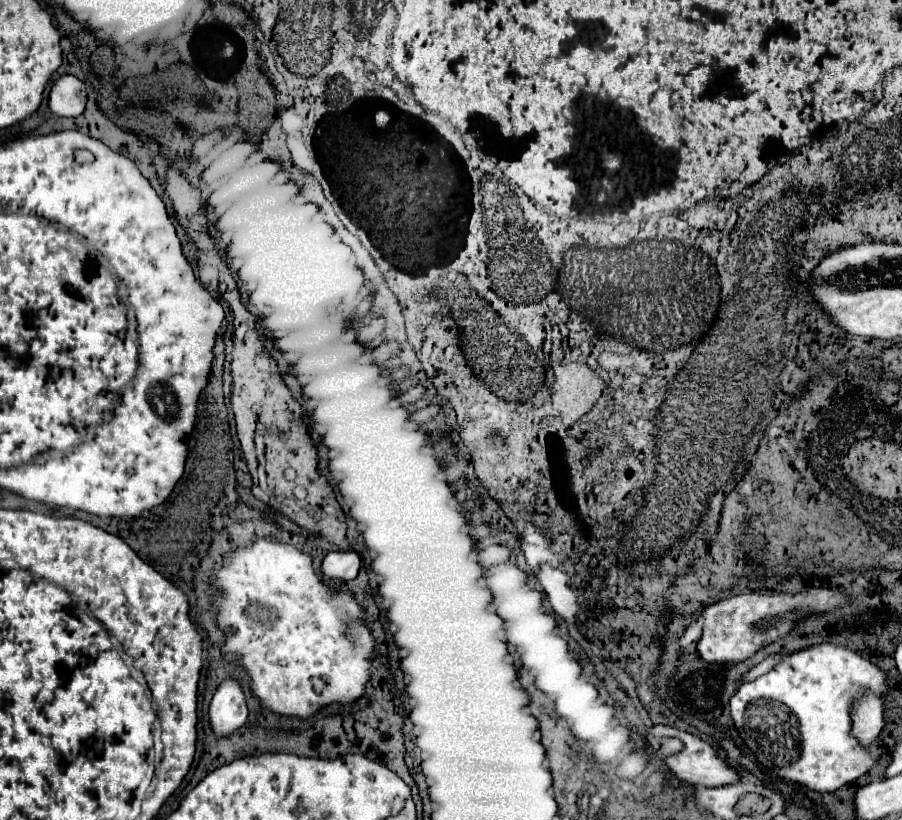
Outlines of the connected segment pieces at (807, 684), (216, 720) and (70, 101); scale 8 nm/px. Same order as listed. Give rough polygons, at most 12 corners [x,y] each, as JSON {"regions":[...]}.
{"regions":[[[838,644],[744,682],[730,716],[770,774],[834,792],[880,756],[848,708],[886,674]],[[226,678],[210,704],[210,722],[228,736],[248,720],[238,678]],[[76,76],[54,80],[48,106],[56,116],[80,116],[86,86]]]}

